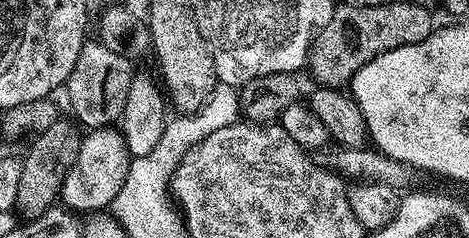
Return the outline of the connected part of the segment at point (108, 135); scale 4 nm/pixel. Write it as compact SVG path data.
M117 128L91 129L83 136L80 155L66 173L60 201L65 208L78 215L90 215L105 210L116 199L116 191L124 187L132 158Z

